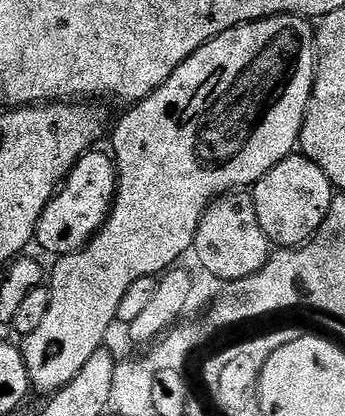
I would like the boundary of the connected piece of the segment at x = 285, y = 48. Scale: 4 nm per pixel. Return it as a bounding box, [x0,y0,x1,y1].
[22,16,316,394]

